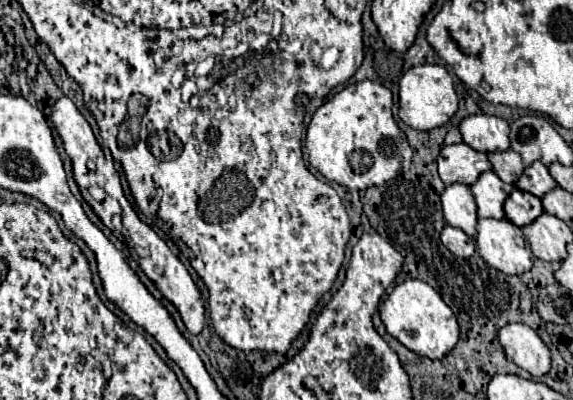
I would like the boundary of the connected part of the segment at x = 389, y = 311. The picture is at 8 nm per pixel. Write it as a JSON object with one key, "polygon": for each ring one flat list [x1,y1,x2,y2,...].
{"polygon":[[406,280,398,284,386,298,380,318,390,336,402,342,412,352,426,356,430,360,442,360,458,342,458,320,450,306,440,298,440,294,422,280]]}

